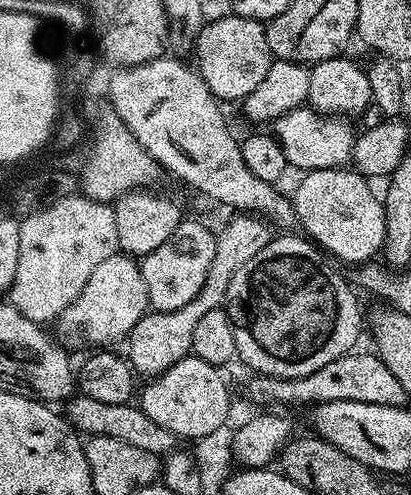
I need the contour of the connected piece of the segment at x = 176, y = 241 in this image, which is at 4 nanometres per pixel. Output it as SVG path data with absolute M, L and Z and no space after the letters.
M184 218L161 246L153 249L153 253L142 256L139 268L145 277L150 310L181 309L181 305L193 301L193 297L201 293L205 285L205 273L209 273L209 265L213 261L215 236L216 232L210 231L205 224L198 223L195 219Z

